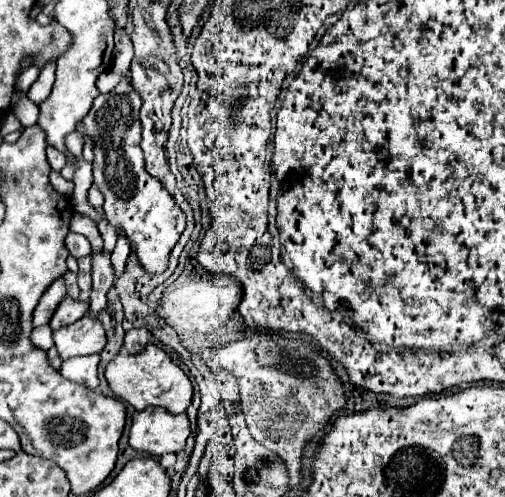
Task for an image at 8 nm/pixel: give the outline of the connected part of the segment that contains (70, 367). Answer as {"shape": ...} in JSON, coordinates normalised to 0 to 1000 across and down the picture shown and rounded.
{"shape":[[[198,712],[135,720],[123,728],[119,748],[127,761],[186,785],[194,777],[194,728],[198,728]]]}

